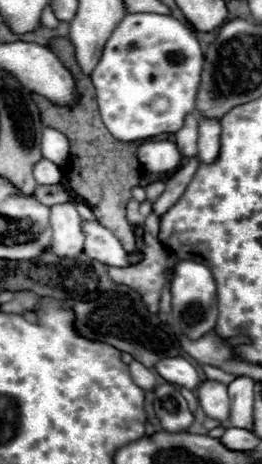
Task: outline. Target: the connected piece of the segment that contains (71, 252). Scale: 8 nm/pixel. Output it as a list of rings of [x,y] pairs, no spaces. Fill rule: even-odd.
[[[73,203],[53,205],[49,223],[51,223],[53,235],[45,251],[57,255],[59,259],[77,259],[83,253],[85,233],[75,205]]]

